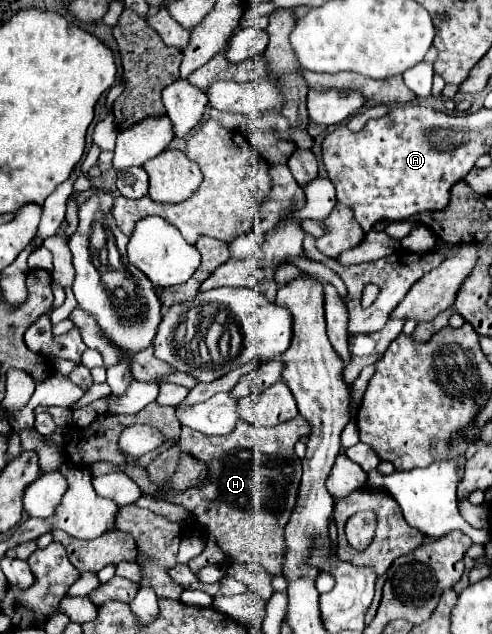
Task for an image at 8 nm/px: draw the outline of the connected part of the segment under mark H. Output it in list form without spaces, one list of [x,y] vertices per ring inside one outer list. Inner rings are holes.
[[[297,415],[289,421],[283,421],[275,427],[259,427],[259,429],[247,421],[241,421],[233,433],[221,435],[221,437],[201,435],[199,431],[191,431],[191,429],[183,427],[181,441],[163,451],[147,467],[149,481],[159,485],[159,493],[155,493],[153,499],[169,501],[173,505],[181,505],[187,511],[191,511],[195,529],[201,531],[201,535],[207,541],[203,553],[197,555],[195,559],[191,559],[191,563],[189,563],[191,571],[197,571],[207,565],[227,566],[227,564],[234,563],[257,563],[257,565],[263,565],[267,569],[267,573],[271,573],[271,575],[283,575],[283,569],[281,569],[281,559],[283,559],[283,549],[285,549],[283,529],[295,507],[295,497],[297,497],[297,489],[299,489],[299,481],[301,481],[301,459],[297,459],[293,445],[297,443],[297,439],[301,435],[305,435],[305,431],[309,431],[309,425],[305,423],[305,419],[301,415]],[[182,453],[190,453],[195,459],[205,461],[209,477],[205,477],[205,481],[201,481],[201,487],[191,487],[185,491],[175,491],[173,487],[169,487]]]

